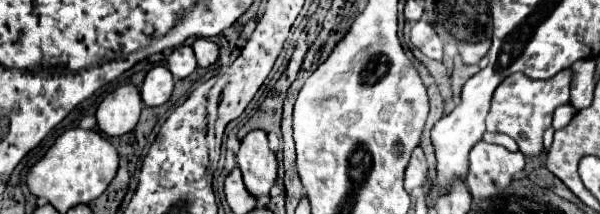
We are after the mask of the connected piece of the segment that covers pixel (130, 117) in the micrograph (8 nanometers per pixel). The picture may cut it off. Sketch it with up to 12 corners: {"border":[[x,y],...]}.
{"border":[[123,84],[103,98],[97,126],[105,136],[131,132],[141,92]]}

